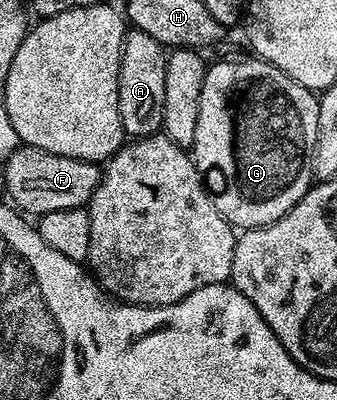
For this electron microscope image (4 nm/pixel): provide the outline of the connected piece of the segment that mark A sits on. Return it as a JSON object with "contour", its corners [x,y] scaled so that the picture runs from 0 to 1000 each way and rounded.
{"contour":[[[395,68],[371,78],[350,185],[350,285],[383,343],[460,340],[484,323],[496,153],[490,113],[445,95],[445,85]]]}

